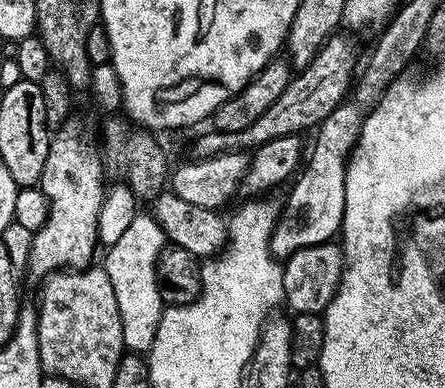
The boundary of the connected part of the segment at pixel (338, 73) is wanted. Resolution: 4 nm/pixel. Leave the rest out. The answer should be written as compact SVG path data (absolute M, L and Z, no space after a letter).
M335 34L315 54L311 66L300 69L290 79L287 90L279 94L272 104L260 118L255 118L247 130L235 130L234 132L218 132L208 130L202 136L193 140L192 155L196 159L211 158L215 154L224 152L243 152L263 146L263 142L271 142L271 138L287 138L298 134L305 134L308 128L316 129L333 110L344 103L350 95L355 83L355 73L358 71L357 44L349 36Z

